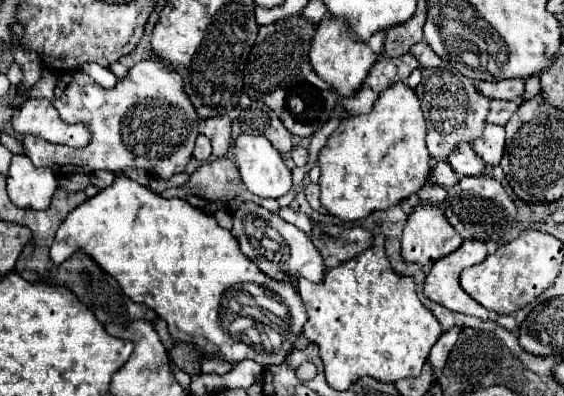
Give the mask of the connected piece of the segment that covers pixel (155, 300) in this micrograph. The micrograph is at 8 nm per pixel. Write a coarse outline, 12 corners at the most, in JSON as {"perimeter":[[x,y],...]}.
{"perimeter":[[118,174],[58,228],[174,342],[282,364],[222,308],[274,290],[214,216]]}

